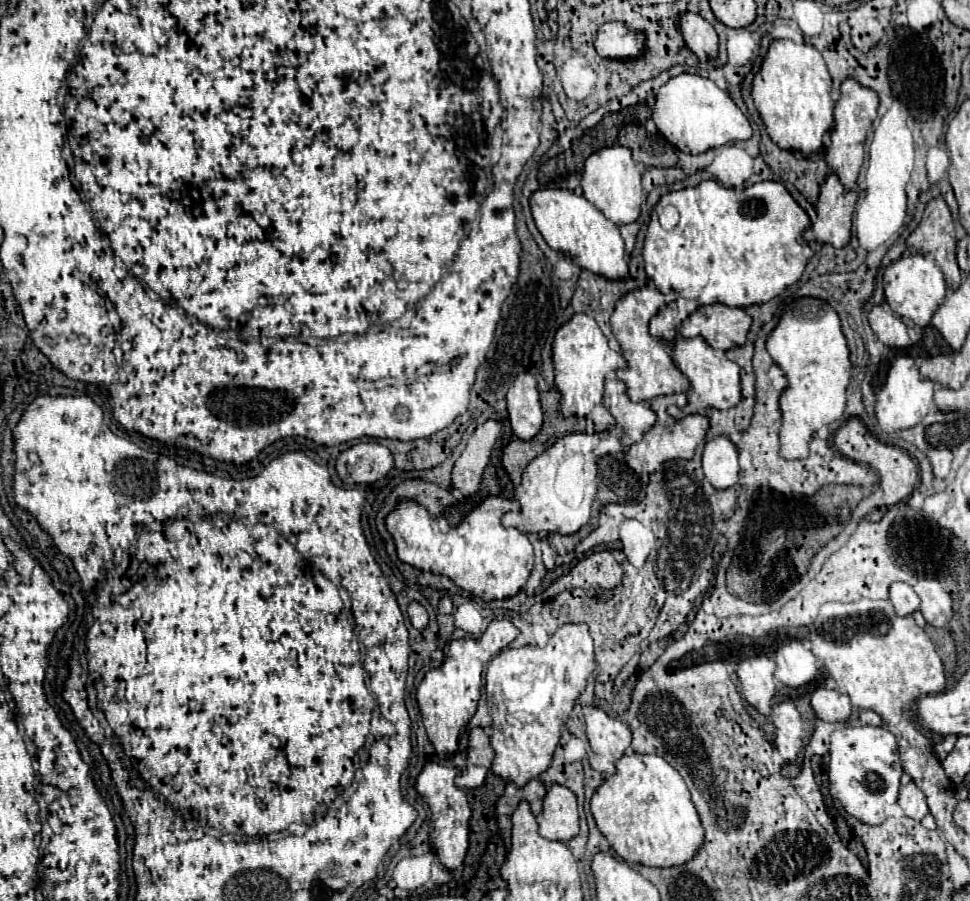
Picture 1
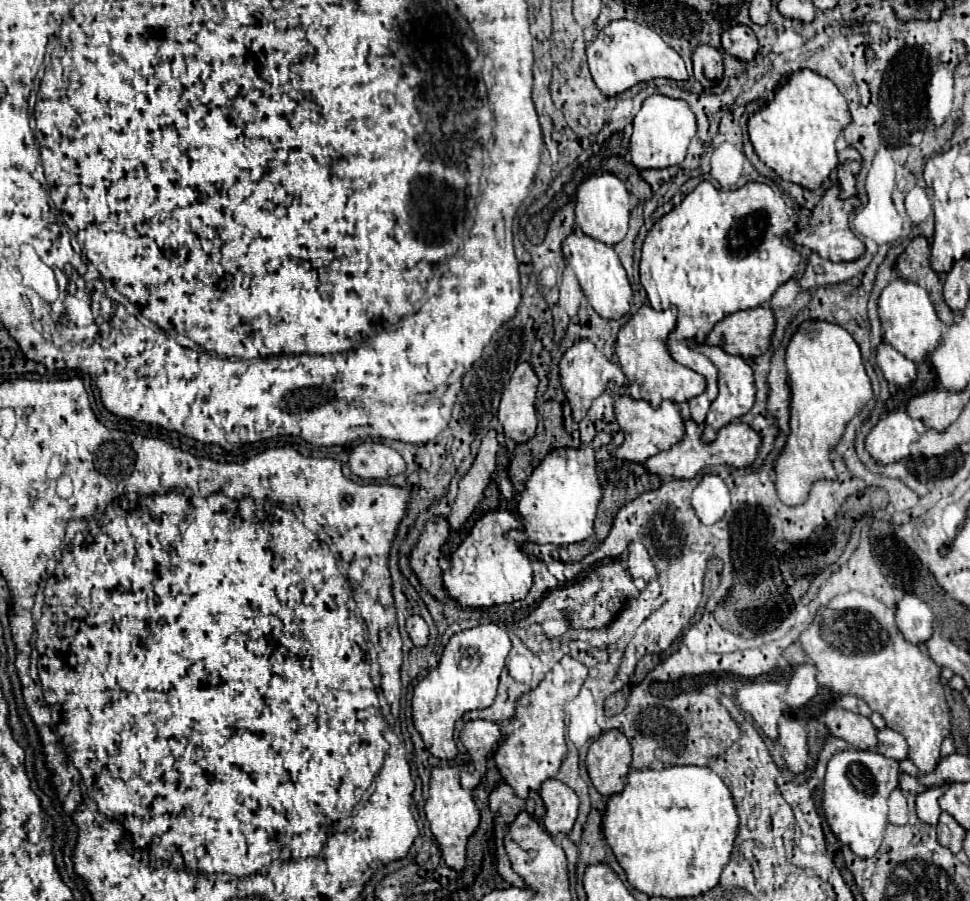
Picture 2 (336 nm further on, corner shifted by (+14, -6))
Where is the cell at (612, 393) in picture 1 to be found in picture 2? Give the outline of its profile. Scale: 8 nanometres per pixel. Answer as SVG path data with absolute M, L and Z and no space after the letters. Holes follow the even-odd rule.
M622 395L622 397L616 397L614 413L616 413L616 419L620 423L621 430L624 431L624 437L626 437L624 443L612 452L612 455L618 459L644 463L652 455L658 455L660 451L674 447L684 437L684 417L680 413L678 403L674 403L674 401L662 401L660 407L654 409L644 399L636 401L628 395Z

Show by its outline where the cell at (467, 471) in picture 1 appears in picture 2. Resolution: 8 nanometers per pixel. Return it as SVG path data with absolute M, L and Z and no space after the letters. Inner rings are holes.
M488 431L486 437L482 439L478 457L472 465L472 469L460 479L458 487L458 497L454 501L452 513L448 517L448 523L454 531L458 531L466 519L472 515L476 505L484 497L484 489L490 483L490 475L496 469L496 453L498 453L498 441L496 441L496 431Z

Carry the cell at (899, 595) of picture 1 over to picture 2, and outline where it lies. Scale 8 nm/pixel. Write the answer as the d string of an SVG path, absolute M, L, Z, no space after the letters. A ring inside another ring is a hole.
M904 595L896 605L896 623L908 643L920 645L932 637L934 613L916 595Z

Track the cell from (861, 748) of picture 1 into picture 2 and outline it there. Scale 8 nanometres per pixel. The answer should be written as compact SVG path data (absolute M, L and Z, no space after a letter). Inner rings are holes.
M842 751L836 753L824 779L822 809L832 833L848 845L858 857L872 857L888 825L888 795L898 787L898 761L888 759L878 751Z

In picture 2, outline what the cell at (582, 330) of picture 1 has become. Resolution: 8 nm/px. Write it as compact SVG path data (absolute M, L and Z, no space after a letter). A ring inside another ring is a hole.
M586 339L576 341L576 343L564 353L564 357L562 357L562 361L560 361L560 375L562 375L564 393L566 393L566 397L568 397L568 401L570 401L570 405L572 405L572 417L574 417L574 421L582 421L582 419L584 419L584 415L588 413L592 401L598 399L598 397L604 393L604 389L606 389L606 385L608 385L610 381L614 381L614 383L620 385L620 387L628 383L618 363L606 359L606 357L604 357L600 351L596 351L596 347L592 347L592 343L588 343Z

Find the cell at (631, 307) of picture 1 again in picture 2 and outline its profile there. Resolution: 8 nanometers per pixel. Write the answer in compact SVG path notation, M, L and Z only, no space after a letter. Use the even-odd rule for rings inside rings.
M644 305L620 329L620 335L616 341L616 355L628 379L626 391L632 399L650 401L656 407L664 399L682 403L682 401L690 401L692 397L704 393L706 379L700 373L676 363L668 353L666 339L674 331L674 327L676 327L675 307L665 311L654 311L650 305Z

